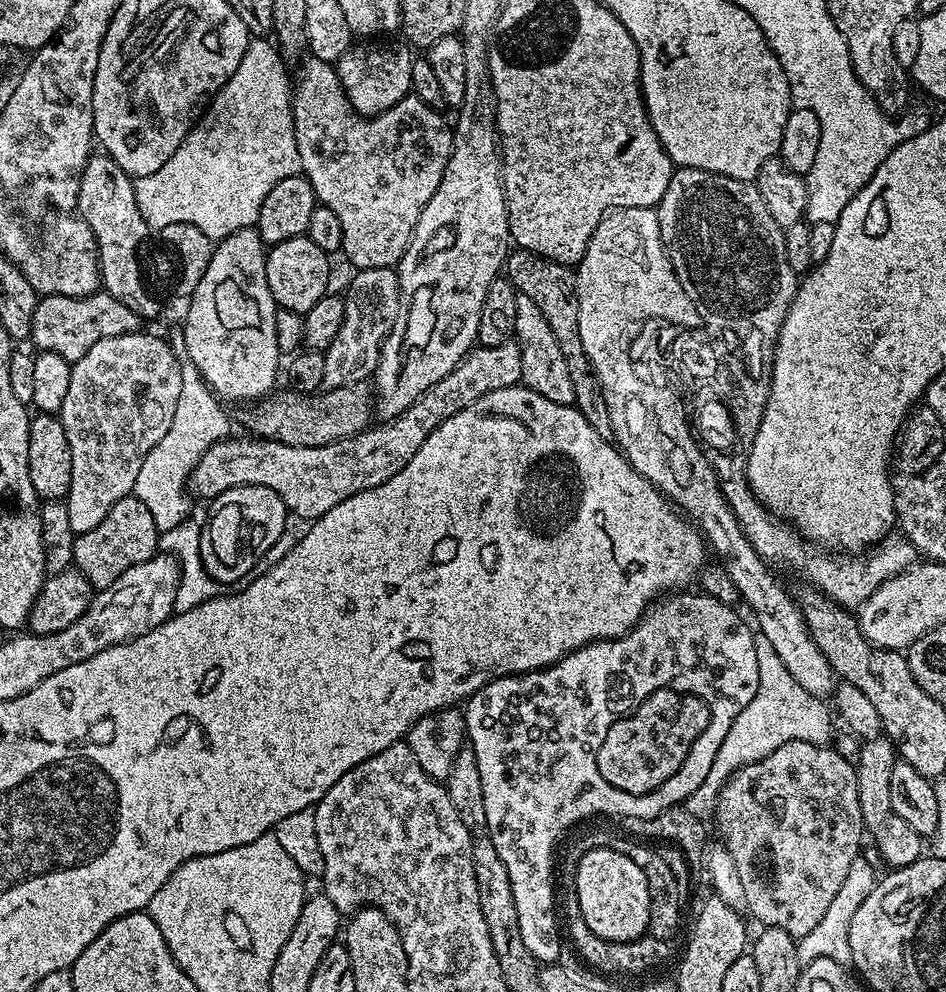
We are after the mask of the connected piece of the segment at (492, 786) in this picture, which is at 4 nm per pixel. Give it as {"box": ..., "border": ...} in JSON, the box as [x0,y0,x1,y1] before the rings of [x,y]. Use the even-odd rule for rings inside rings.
{"box":[462,590,758,965],"border":[[[676,590],[671,594],[661,595],[652,601],[628,635],[619,636],[613,640],[596,640],[592,644],[583,644],[578,650],[568,652],[556,664],[551,664],[549,668],[540,668],[537,672],[526,672],[518,676],[499,676],[497,680],[492,680],[486,686],[482,686],[472,696],[469,696],[462,708],[464,727],[466,729],[467,743],[474,750],[474,758],[478,758],[478,774],[482,774],[482,795],[486,801],[486,835],[494,842],[494,850],[498,850],[498,858],[506,862],[506,874],[510,874],[510,890],[514,890],[514,906],[518,906],[518,930],[522,930],[522,942],[526,942],[526,950],[534,954],[534,958],[541,965],[555,964],[561,959],[560,956],[560,936],[562,940],[562,924],[558,919],[558,900],[554,895],[554,860],[552,855],[556,852],[556,839],[567,830],[571,824],[576,824],[579,820],[584,820],[587,816],[621,816],[621,821],[628,821],[630,818],[654,818],[654,814],[662,814],[662,810],[683,805],[702,786],[706,779],[710,766],[714,766],[714,757],[718,754],[719,747],[722,746],[726,734],[730,734],[730,726],[746,706],[758,694],[758,650],[754,650],[754,628],[751,623],[747,624],[734,609],[728,604],[723,604],[716,596],[699,596],[692,590]],[[659,688],[673,688],[679,692],[689,692],[698,698],[702,698],[708,704],[710,710],[710,722],[706,733],[706,752],[693,750],[686,754],[686,762],[666,782],[662,782],[658,793],[650,794],[626,794],[626,790],[618,790],[618,786],[610,786],[602,774],[598,774],[598,746],[602,746],[602,738],[606,738],[606,730],[616,720],[617,716],[625,715],[632,711],[635,705],[641,704],[645,696],[654,694],[654,690]]]}

